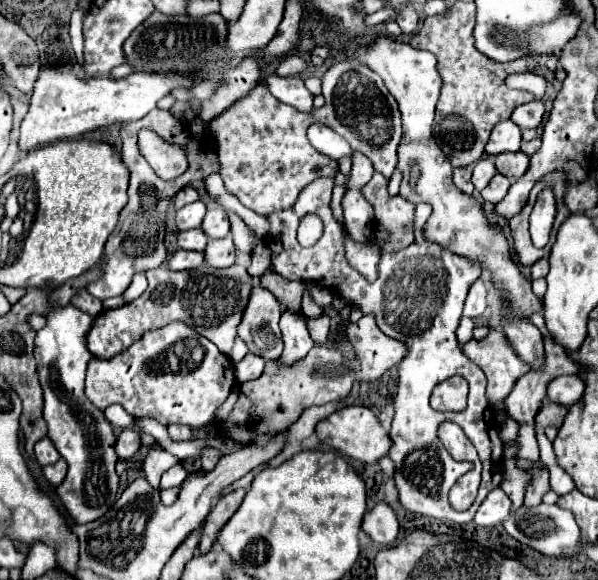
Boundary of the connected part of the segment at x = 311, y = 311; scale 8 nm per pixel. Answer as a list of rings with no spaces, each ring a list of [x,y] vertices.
[[[306,295],[304,301],[302,301],[302,313],[304,313],[308,319],[318,319],[318,317],[324,315],[324,309],[318,307],[318,305]]]

